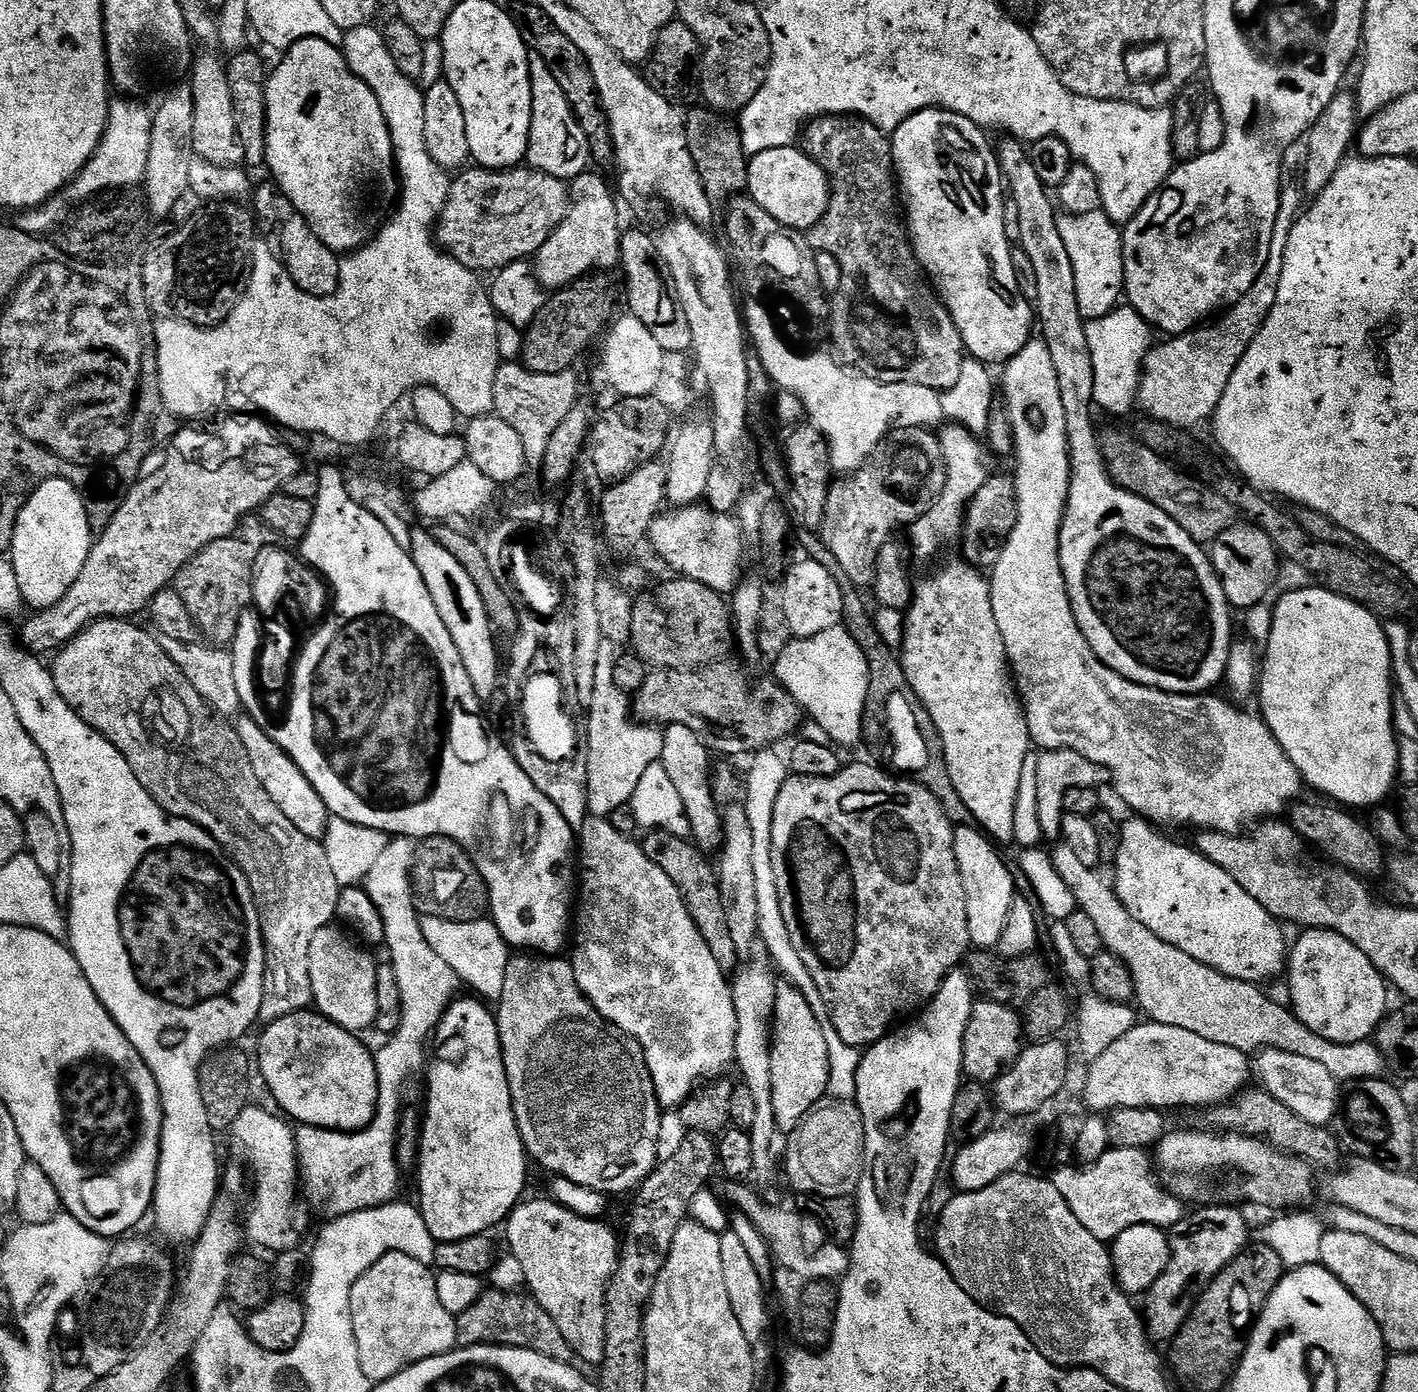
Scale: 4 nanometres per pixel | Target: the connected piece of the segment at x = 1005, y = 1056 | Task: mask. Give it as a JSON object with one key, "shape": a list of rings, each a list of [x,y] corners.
{"shape":[[[977,999],[972,1005],[970,1022],[964,1035],[963,1075],[969,1081],[991,1085],[1016,1063],[1025,1044],[1024,1022],[1017,1009],[993,1000]]]}

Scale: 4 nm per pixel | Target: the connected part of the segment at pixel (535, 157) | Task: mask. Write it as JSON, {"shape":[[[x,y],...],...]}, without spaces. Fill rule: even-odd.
{"shape":[[[529,51],[530,66],[530,98],[532,113],[530,114],[530,138],[528,139],[527,167],[538,170],[542,174],[550,174],[554,178],[571,182],[583,172],[589,171],[592,151],[588,145],[586,134],[582,134],[582,126],[566,98],[562,94],[562,86],[550,74],[550,66],[534,51]]]}

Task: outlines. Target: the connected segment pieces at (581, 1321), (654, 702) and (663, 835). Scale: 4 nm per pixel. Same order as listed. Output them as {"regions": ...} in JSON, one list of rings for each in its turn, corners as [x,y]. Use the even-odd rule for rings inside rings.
{"regions":[[[[528,1200],[516,1205],[516,1209],[508,1215],[502,1231],[508,1235],[507,1251],[520,1265],[527,1291],[536,1303],[554,1318],[558,1330],[570,1342],[570,1350],[578,1361],[585,1360],[592,1366],[598,1366],[606,1358],[606,1302],[608,1301],[608,1285],[612,1282],[612,1274],[620,1259],[622,1247],[621,1237],[608,1224],[600,1220],[591,1220],[588,1216],[579,1216],[552,1200]]],[[[728,663],[709,664],[691,672],[665,668],[649,671],[642,690],[634,696],[635,719],[656,726],[686,726],[702,738],[709,753],[721,752],[724,756],[748,751],[755,754],[771,749],[787,736],[795,737],[802,713],[788,691],[772,678],[751,688],[747,674],[738,665]]],[[[649,831],[642,847],[646,858],[654,862],[654,866],[660,867],[670,882],[678,886],[686,906],[690,910],[690,918],[698,926],[702,938],[706,938],[706,946],[718,958],[718,966],[726,974],[735,973],[742,960],[742,953],[734,946],[734,938],[730,938],[730,926],[726,922],[726,910],[722,910],[722,894],[720,893],[720,882],[715,867],[708,865],[709,857],[696,847],[691,839],[676,837],[672,833],[661,831]]]]}

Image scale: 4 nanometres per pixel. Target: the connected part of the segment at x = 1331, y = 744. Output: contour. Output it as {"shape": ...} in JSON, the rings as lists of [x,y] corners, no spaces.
{"shape":[[[1311,587],[1286,593],[1272,608],[1273,626],[1258,668],[1258,712],[1307,787],[1345,809],[1372,810],[1387,801],[1392,787],[1394,792],[1399,770],[1400,741],[1392,725],[1394,677],[1384,624],[1327,588]]]}

